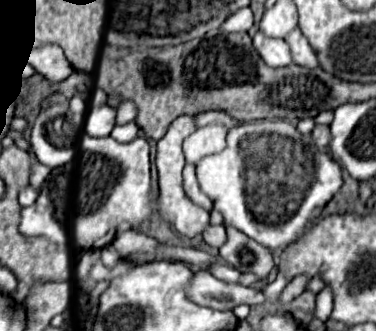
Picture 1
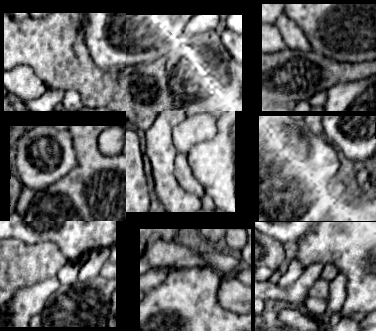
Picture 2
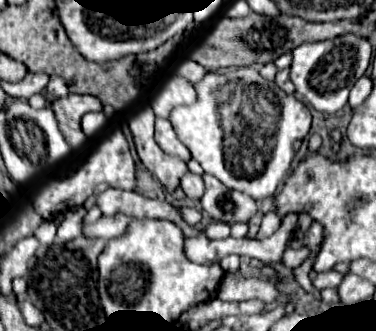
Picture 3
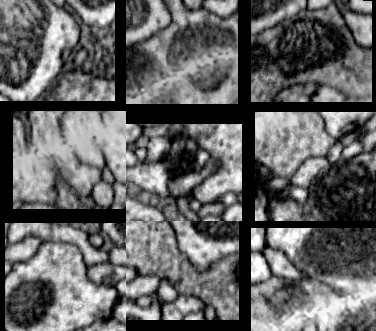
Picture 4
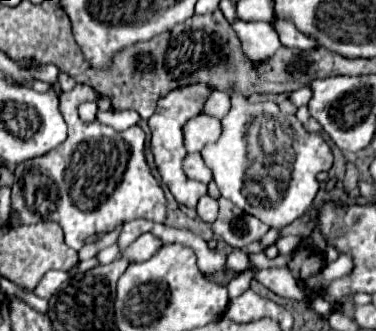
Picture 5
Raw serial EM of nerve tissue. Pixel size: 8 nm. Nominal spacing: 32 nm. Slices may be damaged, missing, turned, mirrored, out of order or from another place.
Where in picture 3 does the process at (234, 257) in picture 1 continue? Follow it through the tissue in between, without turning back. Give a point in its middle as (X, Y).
(226, 205)

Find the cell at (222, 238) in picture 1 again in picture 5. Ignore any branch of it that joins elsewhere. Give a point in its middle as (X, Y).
(207, 209)

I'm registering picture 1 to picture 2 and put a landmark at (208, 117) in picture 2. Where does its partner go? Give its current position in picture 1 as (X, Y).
(219, 131)

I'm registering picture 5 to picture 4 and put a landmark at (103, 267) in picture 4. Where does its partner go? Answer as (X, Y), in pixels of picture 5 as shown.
(216, 269)

